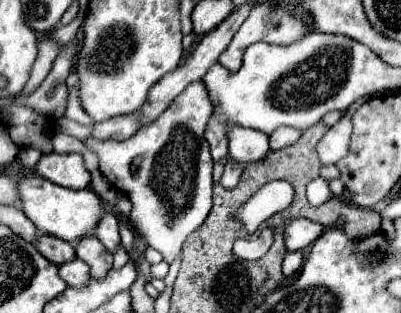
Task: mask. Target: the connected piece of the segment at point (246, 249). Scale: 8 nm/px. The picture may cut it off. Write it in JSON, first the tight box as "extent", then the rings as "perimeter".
{"extent":[233,229,273,259],"perimeter":[[[263,229],[261,235],[251,235],[247,239],[237,239],[233,245],[233,253],[239,259],[259,259],[267,253],[273,243],[273,231]]]}

